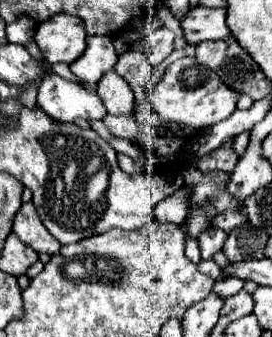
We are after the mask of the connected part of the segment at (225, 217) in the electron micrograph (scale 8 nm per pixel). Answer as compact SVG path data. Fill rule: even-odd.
M235 211L235 213L219 213L219 217L215 217L215 225L213 227L221 227L223 231L229 233L237 225L243 225L245 221L247 221L247 217L243 213L239 213L239 211Z

